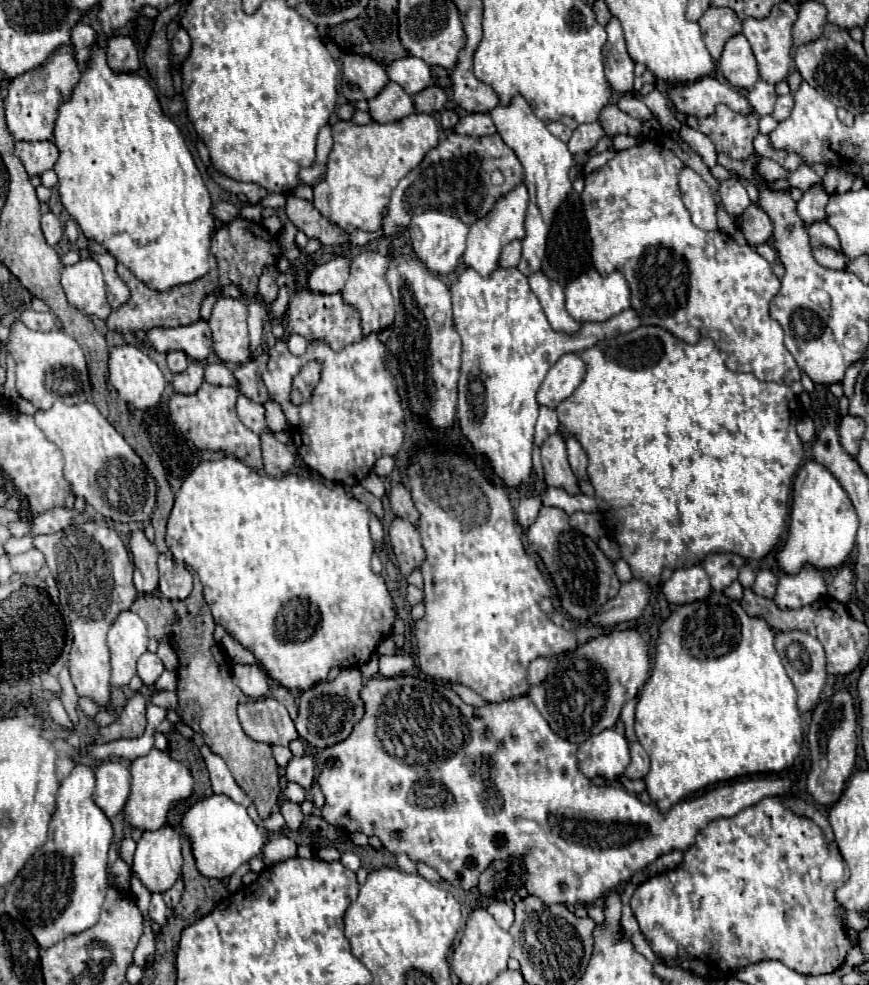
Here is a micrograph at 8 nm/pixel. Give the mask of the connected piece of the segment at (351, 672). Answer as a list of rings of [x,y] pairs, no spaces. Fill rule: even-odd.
[[[358,668],[340,670],[338,678],[332,682],[318,682],[306,692],[302,692],[298,702],[298,718],[296,718],[296,730],[300,738],[304,738],[308,744],[316,748],[328,748],[342,740],[346,740],[362,718],[362,700],[358,696],[362,688],[362,674]]]

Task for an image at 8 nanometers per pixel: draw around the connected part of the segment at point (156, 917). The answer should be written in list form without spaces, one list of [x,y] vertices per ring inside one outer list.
[[[152,894],[152,902],[150,902],[150,918],[158,924],[166,924],[166,904],[162,900],[162,894]]]

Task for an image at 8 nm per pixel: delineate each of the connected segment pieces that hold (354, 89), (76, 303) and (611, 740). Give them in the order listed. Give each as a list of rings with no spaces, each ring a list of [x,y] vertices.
[[[348,54],[342,62],[342,94],[348,102],[372,100],[388,82],[386,70],[370,56]]]
[[[92,258],[80,260],[66,266],[62,272],[62,288],[68,302],[88,316],[98,316],[106,320],[110,316],[110,304],[106,300],[106,284],[98,262]]]
[[[604,730],[590,736],[590,740],[578,748],[578,768],[588,778],[600,776],[604,780],[614,780],[628,764],[628,742],[616,730]]]

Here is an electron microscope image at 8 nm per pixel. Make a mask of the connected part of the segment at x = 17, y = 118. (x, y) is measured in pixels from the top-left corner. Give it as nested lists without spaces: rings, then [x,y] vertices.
[[[70,46],[58,48],[46,64],[40,64],[34,68],[34,72],[26,72],[26,76],[18,76],[18,80],[10,82],[8,96],[4,100],[4,110],[6,110],[6,124],[8,130],[16,140],[52,140],[52,130],[54,130],[54,120],[56,120],[56,110],[58,106],[68,100],[70,90],[74,84],[80,80],[80,68],[74,62],[74,52]]]

